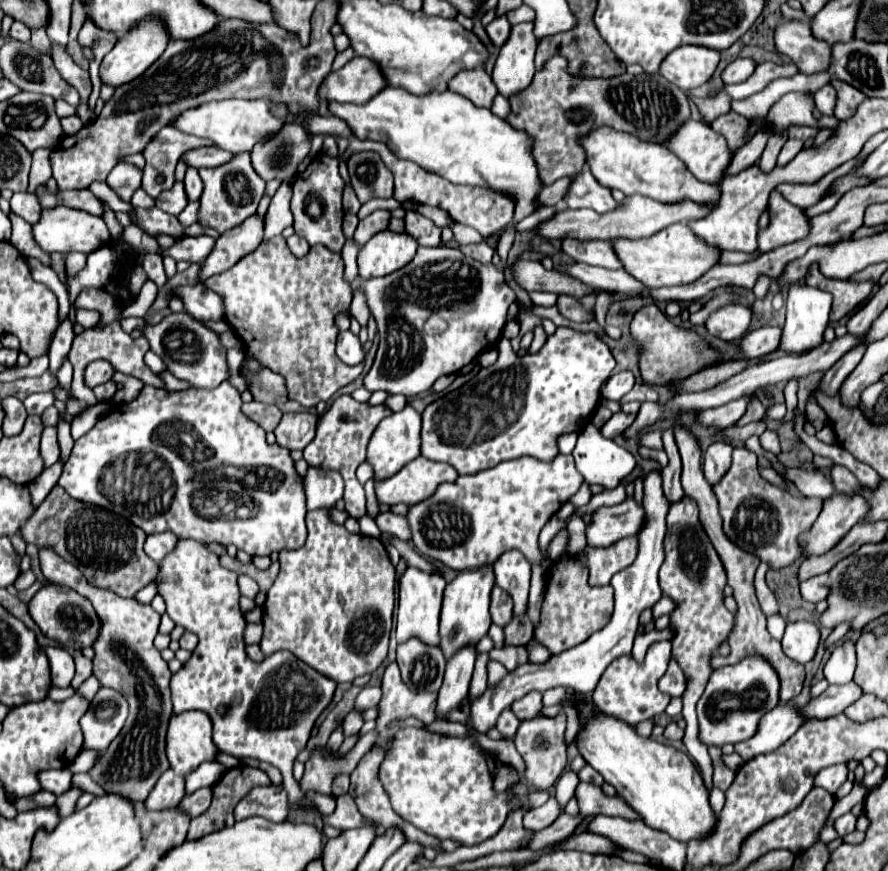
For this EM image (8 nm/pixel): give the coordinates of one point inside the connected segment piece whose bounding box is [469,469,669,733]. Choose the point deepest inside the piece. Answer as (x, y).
(636, 588)

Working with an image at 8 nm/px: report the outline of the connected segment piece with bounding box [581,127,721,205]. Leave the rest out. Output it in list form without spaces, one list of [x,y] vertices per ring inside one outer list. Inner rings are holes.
[[[611,127],[591,131],[585,139],[581,139],[581,145],[587,151],[587,163],[595,179],[609,189],[623,191],[627,197],[643,195],[667,205],[675,205],[685,199],[697,205],[713,205],[721,199],[721,189],[717,185],[695,179],[683,161],[679,161],[679,157],[675,157],[675,153],[671,153],[665,145],[661,147],[655,143],[639,141],[637,137],[615,131]]]

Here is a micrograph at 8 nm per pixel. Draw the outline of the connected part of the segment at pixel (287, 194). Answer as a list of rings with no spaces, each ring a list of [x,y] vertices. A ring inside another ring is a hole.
[[[285,181],[277,189],[275,197],[271,199],[269,211],[265,215],[263,241],[269,241],[269,239],[281,235],[281,231],[293,223],[293,215],[291,215],[291,209],[289,209],[289,199],[291,199],[291,181]]]

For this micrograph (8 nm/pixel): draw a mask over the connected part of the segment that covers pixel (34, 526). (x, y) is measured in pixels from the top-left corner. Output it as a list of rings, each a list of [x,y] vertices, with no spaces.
[[[55,485],[45,501],[37,507],[35,517],[23,525],[21,537],[25,543],[33,543],[37,549],[39,545],[51,547],[59,557],[81,569],[91,585],[99,585],[119,593],[121,597],[133,597],[159,573],[159,565],[143,551],[147,539],[143,529],[135,527],[113,511],[73,499],[59,485]]]

